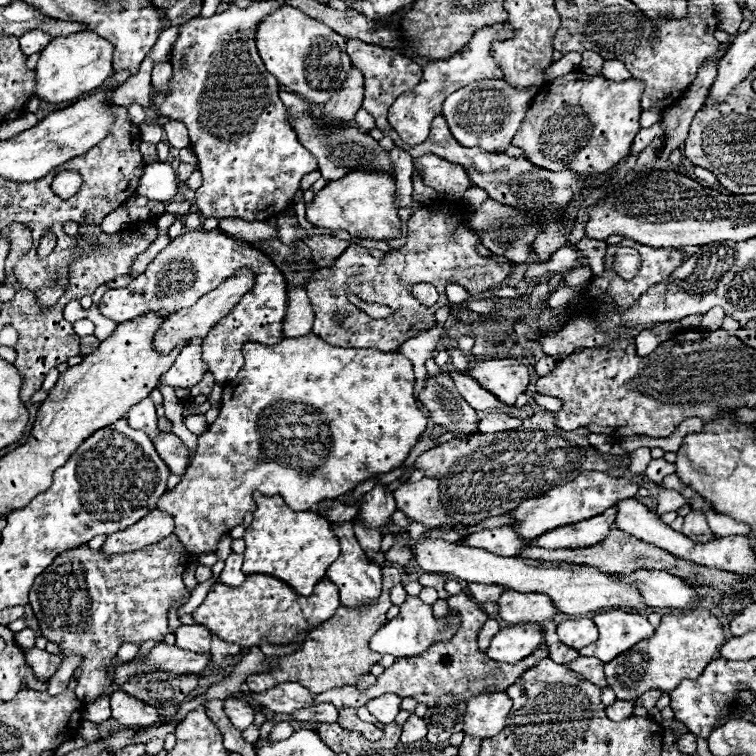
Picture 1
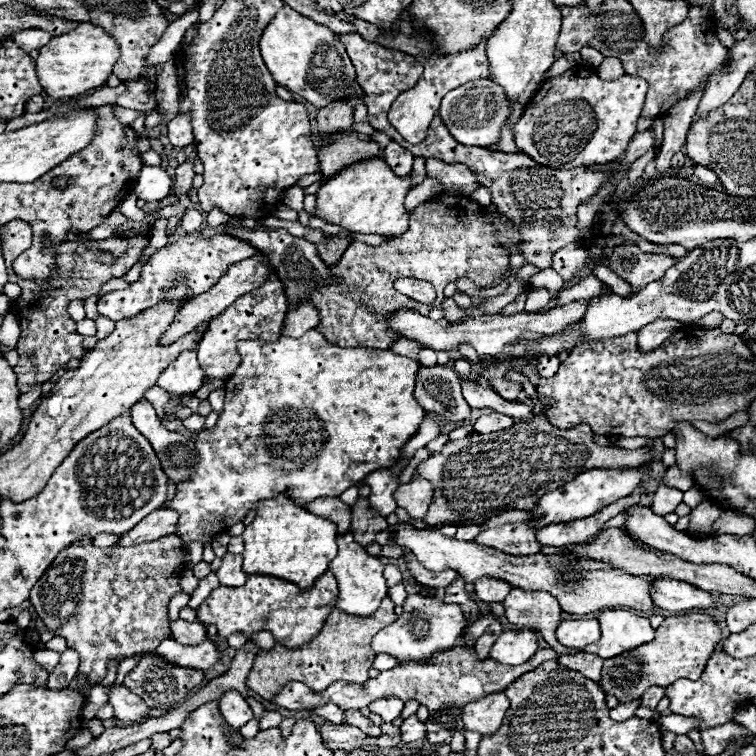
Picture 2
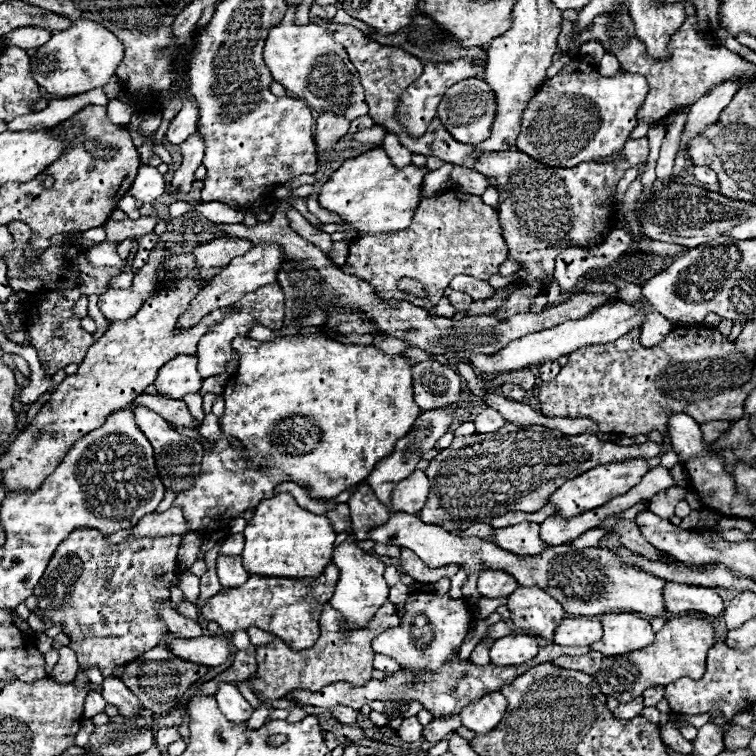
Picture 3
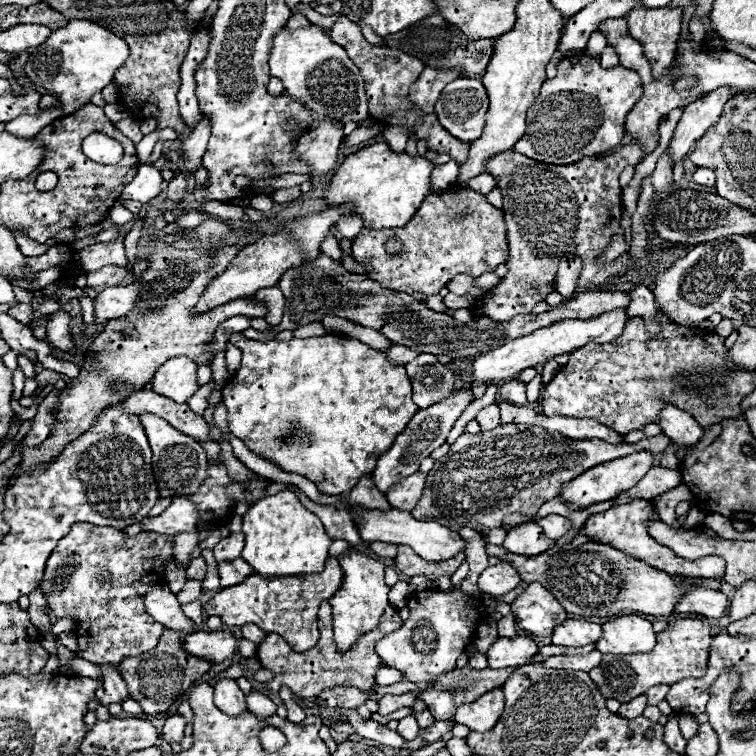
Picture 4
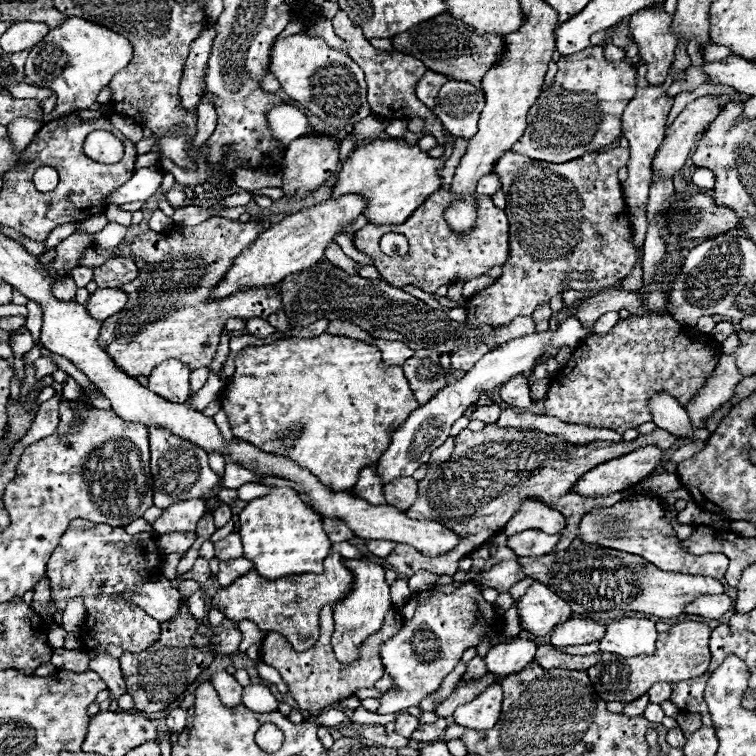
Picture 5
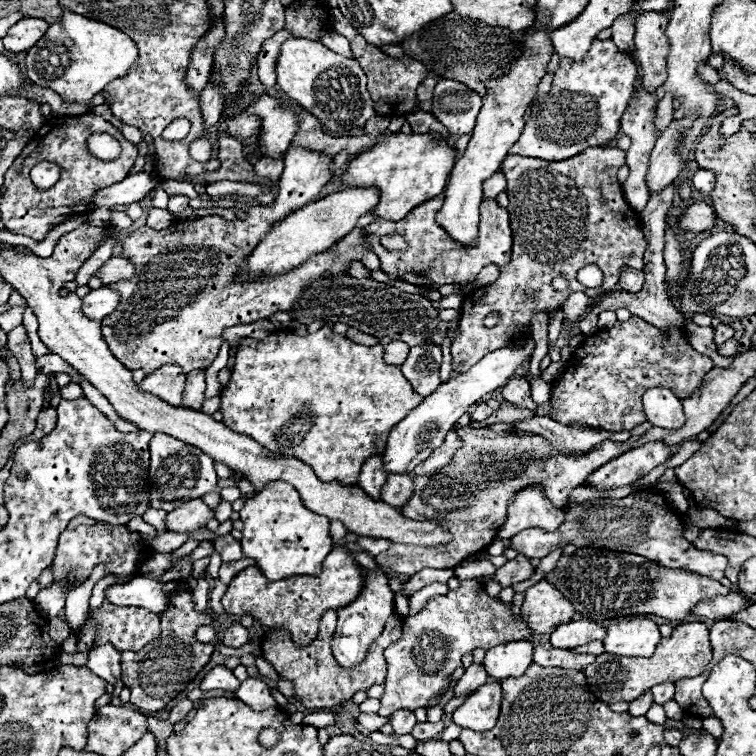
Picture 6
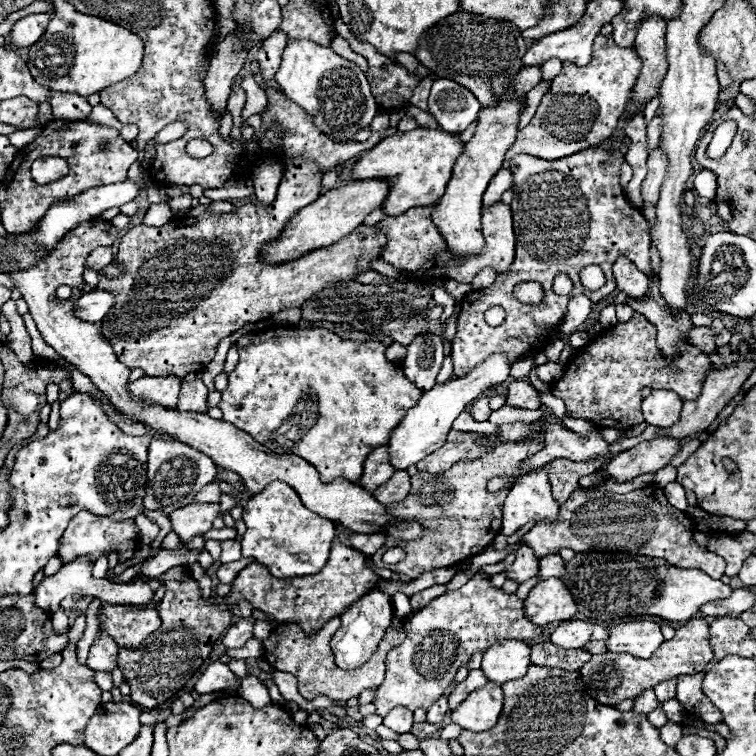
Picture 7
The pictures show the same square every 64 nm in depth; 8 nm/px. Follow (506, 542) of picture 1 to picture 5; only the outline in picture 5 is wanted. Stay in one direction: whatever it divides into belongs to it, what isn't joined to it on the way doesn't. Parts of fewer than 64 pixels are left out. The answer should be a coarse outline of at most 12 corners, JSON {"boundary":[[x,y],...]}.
{"boundary":[[524,530],[508,538],[518,556],[550,554],[562,534]]}

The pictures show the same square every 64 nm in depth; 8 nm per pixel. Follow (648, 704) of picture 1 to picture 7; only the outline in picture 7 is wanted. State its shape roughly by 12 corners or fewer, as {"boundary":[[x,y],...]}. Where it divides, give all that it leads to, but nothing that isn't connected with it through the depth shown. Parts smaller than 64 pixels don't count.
{"boundary":[[676,678],[654,688],[658,700],[676,698]]}

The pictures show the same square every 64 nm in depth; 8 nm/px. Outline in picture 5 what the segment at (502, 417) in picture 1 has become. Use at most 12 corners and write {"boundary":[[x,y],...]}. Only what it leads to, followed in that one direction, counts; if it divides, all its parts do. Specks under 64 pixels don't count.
{"boundary":[[478,406],[470,420],[494,424],[500,416],[498,406]]}

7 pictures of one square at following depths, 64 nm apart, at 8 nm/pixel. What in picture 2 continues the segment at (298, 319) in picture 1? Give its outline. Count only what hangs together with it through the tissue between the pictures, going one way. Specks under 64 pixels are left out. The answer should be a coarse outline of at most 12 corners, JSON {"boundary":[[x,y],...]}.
{"boundary":[[312,304],[288,312],[282,336],[300,338],[320,322]]}

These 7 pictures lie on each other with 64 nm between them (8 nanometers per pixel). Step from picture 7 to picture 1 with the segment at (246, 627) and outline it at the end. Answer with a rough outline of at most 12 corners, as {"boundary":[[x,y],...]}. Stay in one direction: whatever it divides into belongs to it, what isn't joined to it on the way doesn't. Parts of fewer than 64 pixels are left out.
{"boundary":[[156,644],[138,662],[122,662],[116,684],[150,668],[172,674],[200,674],[210,652]]}

